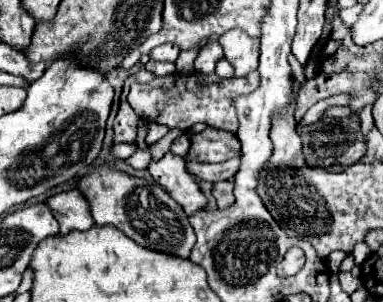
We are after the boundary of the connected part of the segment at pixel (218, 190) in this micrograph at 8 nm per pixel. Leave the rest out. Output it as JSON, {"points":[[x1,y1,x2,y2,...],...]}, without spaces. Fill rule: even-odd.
{"points":[[219,181,213,185,213,197,217,199,219,209,227,209,231,203,235,203,233,195,233,183,231,181]]}

